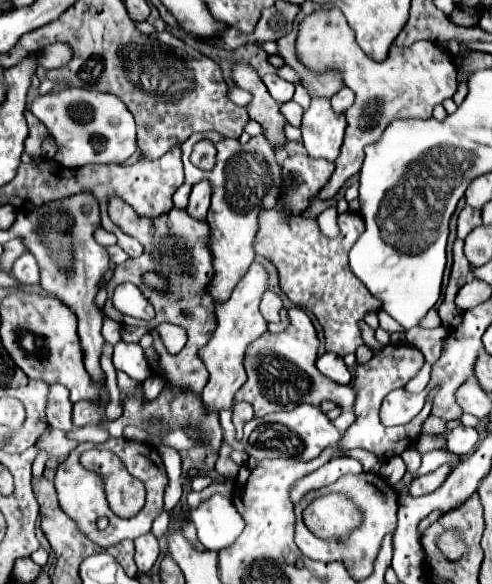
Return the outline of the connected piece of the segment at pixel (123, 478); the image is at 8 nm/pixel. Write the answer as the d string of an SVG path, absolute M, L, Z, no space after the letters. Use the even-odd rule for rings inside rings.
M92 449L80 457L80 463L102 477L106 499L144 499L144 485L126 471L114 453Z

